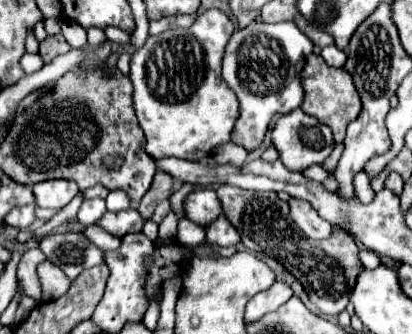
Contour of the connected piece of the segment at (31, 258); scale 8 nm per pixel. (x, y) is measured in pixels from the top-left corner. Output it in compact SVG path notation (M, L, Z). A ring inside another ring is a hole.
M33 247L33 249L27 249L17 265L17 281L19 285L25 289L25 295L33 297L33 299L41 299L41 285L39 285L39 279L37 279L37 273L35 273L35 267L37 263L45 259L45 255L41 253L39 247Z

